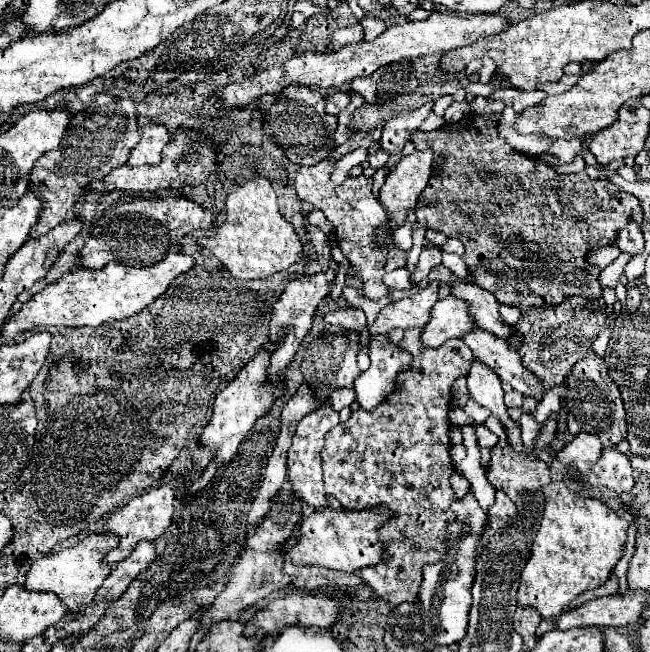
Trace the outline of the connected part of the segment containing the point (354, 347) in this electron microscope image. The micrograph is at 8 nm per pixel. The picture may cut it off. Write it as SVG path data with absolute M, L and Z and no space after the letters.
M320 315L314 317L314 323L310 331L306 333L302 341L302 363L300 363L300 373L304 381L308 383L310 391L318 399L318 403L328 403L330 395L340 389L340 387L354 387L356 377L360 375L360 367L356 363L356 353L360 349L358 345L358 333L356 331L346 331L336 325L328 325L322 321Z

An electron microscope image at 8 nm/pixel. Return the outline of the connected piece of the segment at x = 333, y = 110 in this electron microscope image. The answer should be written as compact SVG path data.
M338 91L326 97L326 113L330 115L338 115L340 111L344 111L351 101L351 95L348 91Z

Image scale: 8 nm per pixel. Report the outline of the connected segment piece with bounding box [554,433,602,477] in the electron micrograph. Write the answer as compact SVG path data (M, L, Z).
M578 433L570 443L566 443L560 451L556 451L554 457L566 467L578 469L580 475L586 477L590 467L600 457L600 451L602 451L602 443L600 439L596 439L596 435Z

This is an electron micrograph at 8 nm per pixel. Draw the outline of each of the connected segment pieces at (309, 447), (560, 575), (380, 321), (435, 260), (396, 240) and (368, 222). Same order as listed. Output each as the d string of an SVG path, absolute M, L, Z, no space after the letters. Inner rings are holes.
M322 405L320 409L312 411L310 415L306 415L302 419L302 423L296 427L296 435L292 441L292 447L288 451L288 477L290 477L290 487L296 493L296 497L308 505L312 505L314 509L320 509L324 505L328 505L326 501L326 491L322 485L322 471L320 471L320 451L324 447L324 435L336 427L338 421L338 413L330 407L330 405Z
M548 483L542 493L544 515L530 559L520 575L518 603L532 605L542 619L552 619L560 615L580 593L602 585L610 577L624 553L628 521L616 515L600 499L582 497L570 491L564 483Z
M432 281L422 293L386 305L378 313L372 327L366 325L366 331L374 335L386 335L394 329L422 327L428 321L430 309L434 307L436 301L438 301L438 283Z
M438 247L424 249L424 251L420 253L420 261L418 261L418 265L416 265L414 273L412 273L412 283L416 283L416 285L418 285L424 277L428 277L430 269L442 263L440 259L442 259L442 257L440 257L440 249L438 249Z
M408 223L396 227L394 233L392 233L392 243L394 243L398 249L410 251L410 247L412 247L412 227L410 227Z
M324 159L318 165L312 167L300 167L294 179L296 193L302 201L308 201L316 209L322 209L324 215L334 225L334 233L338 239L338 247L346 255L346 259L352 263L352 269L358 273L362 283L362 297L378 301L390 293L388 285L382 283L382 275L386 273L386 255L390 245L378 245L376 243L376 229L378 225L386 227L388 217L382 203L372 195L372 179L370 177L348 177L342 185L334 185L330 181L332 173L332 161Z

